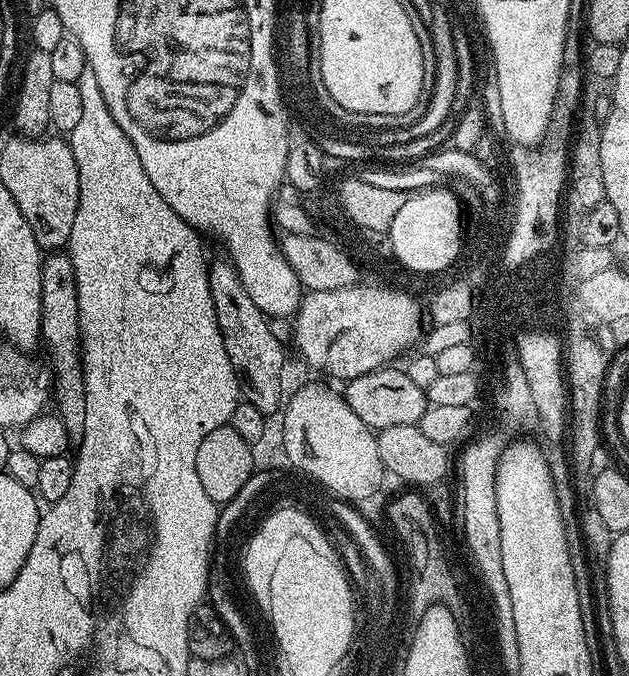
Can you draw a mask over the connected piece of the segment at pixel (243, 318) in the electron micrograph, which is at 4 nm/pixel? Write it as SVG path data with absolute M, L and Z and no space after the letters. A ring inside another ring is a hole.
M231 259L212 260L208 266L208 281L210 282L210 298L214 302L214 314L218 318L218 326L222 330L222 342L226 342L226 354L230 354L232 364L236 367L236 371L243 383L246 385L246 392L250 395L250 403L258 406L258 410L262 410L265 414L272 412L279 413L282 408L284 396L284 350L285 345L280 343L278 338L273 335L268 325L269 317L254 302L254 298L250 298L250 294L246 292L246 286L242 282L242 278L238 274L236 265Z

